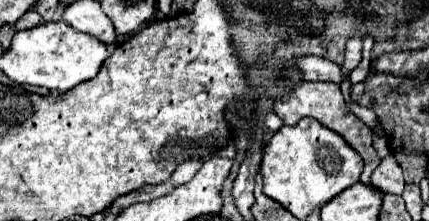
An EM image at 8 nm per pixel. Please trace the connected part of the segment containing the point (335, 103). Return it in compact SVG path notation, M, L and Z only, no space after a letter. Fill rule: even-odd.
M300 82L294 90L294 94L280 98L274 102L274 112L286 122L286 124L294 124L304 116L312 116L316 120L320 120L324 126L332 128L334 132L338 132L340 136L344 136L344 140L358 150L358 154L364 158L364 172L360 176L360 182L368 184L370 182L370 174L374 172L374 168L380 164L380 158L372 146L372 128L368 124L364 124L360 118L356 118L342 96L342 90L338 84L334 82Z

